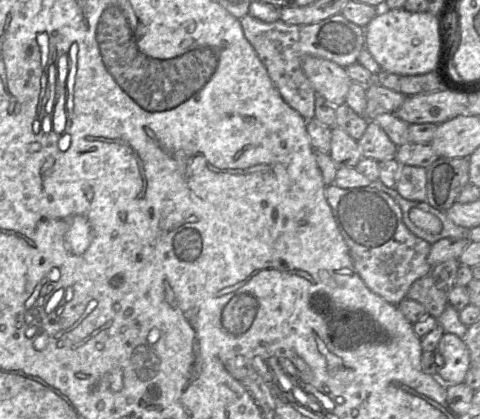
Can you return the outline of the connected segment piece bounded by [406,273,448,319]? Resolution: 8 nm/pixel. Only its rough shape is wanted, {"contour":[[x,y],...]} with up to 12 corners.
{"contour":[[430,273],[416,280],[406,297],[438,319],[448,305]]}

